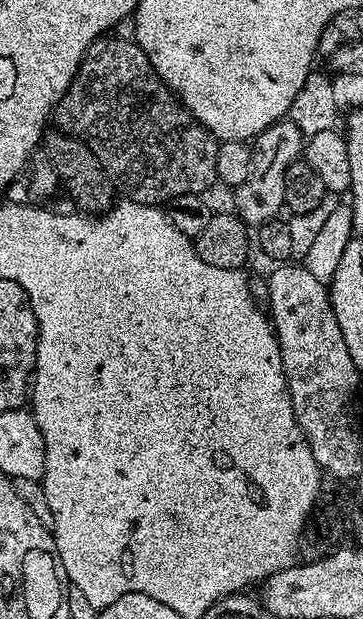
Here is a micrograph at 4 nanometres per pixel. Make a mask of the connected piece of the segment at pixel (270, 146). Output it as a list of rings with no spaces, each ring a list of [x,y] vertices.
[[[282,119],[263,130],[252,142],[253,166],[247,183],[232,190],[233,205],[238,217],[250,227],[258,227],[276,218],[285,209],[285,176],[302,156],[306,138],[291,120]]]

